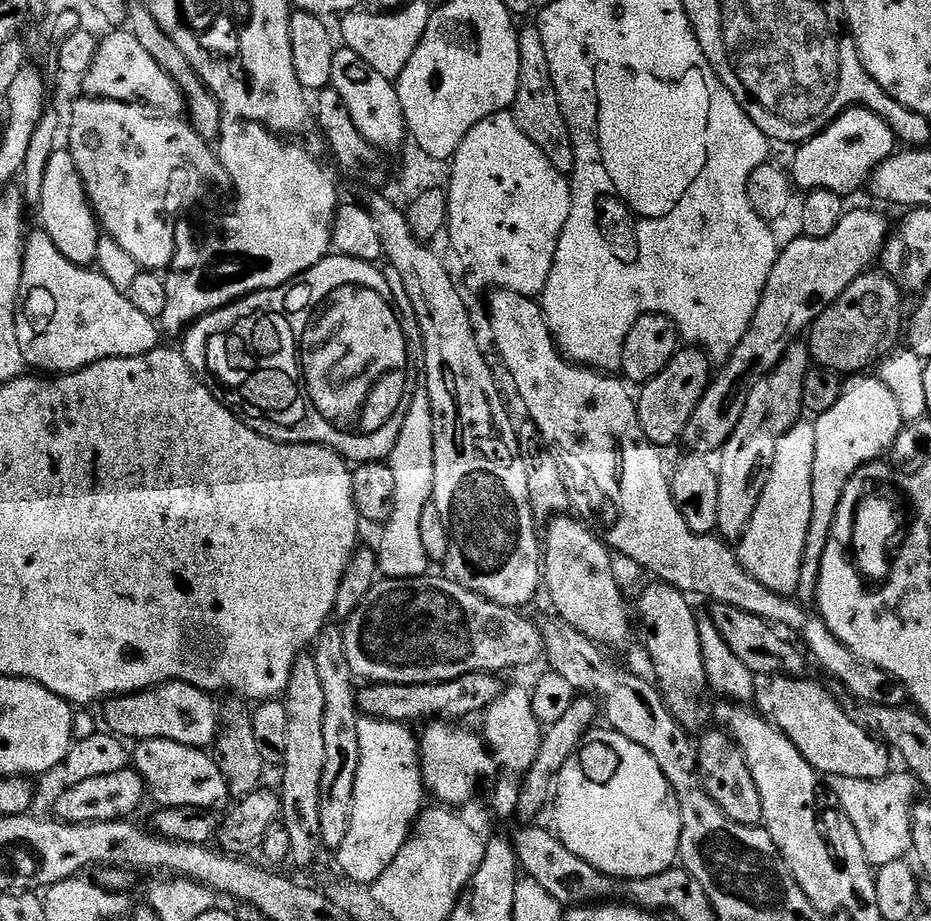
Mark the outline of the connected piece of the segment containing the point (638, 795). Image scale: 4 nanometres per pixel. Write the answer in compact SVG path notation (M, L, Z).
M598 728L589 731L583 747L564 763L562 780L566 787L572 788L572 797L561 806L554 832L571 854L589 863L597 872L617 881L662 874L677 863L680 855L682 821L679 807L674 806L670 795L669 782L658 762L654 762L651 754L638 746L638 742L634 742L623 731L611 732L608 728Z

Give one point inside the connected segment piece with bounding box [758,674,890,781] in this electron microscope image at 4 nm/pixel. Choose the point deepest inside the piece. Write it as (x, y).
(836, 745)

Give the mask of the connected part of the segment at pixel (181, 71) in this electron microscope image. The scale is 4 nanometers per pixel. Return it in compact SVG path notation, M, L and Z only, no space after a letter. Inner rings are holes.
M139 2L128 4L126 28L127 31L134 34L134 38L138 38L142 50L146 50L150 54L150 58L154 58L154 62L158 62L158 66L166 74L170 74L174 78L174 82L179 86L181 94L184 95L187 119L198 135L203 136L209 142L215 141L219 137L222 127L222 109L219 101L213 96L211 87L207 83L203 84L200 81L199 74L192 69L192 64L188 61L189 53L179 49L171 41L166 32L158 26L158 22L154 20L152 14Z

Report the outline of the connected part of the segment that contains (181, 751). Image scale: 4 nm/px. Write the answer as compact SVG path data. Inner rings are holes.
M141 740L135 745L130 756L137 774L144 780L144 786L150 800L160 808L202 808L216 810L216 807L229 799L229 790L213 757L203 748L191 748L169 740Z

